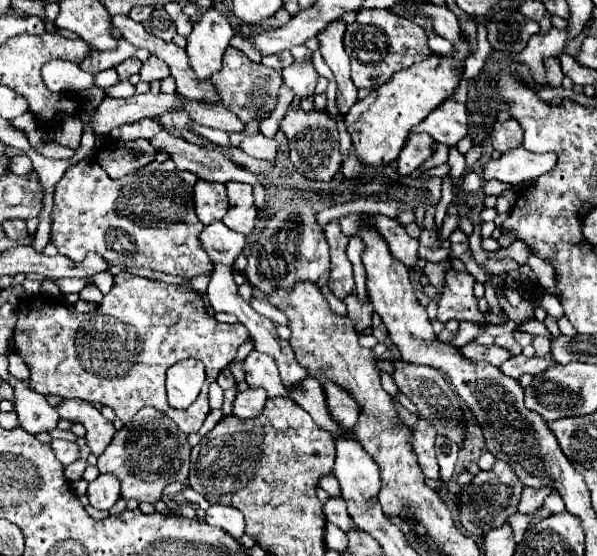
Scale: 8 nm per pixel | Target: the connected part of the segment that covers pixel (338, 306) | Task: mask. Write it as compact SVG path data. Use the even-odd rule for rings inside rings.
M322 286L320 288L322 290L322 294L324 294L324 298L328 300L328 304L330 304L330 308L338 314L338 316L346 316L346 304L342 302L342 300L338 300L330 290L328 290L328 286Z

